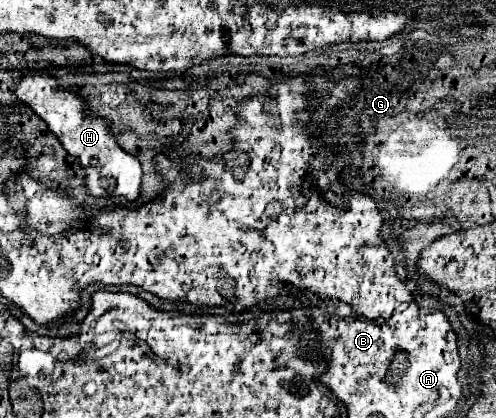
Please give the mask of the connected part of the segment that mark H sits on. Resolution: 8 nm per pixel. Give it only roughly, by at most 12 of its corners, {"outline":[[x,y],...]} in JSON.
{"outline":[[48,72],[16,96],[84,168],[86,192],[138,202],[142,168],[110,124]]}

